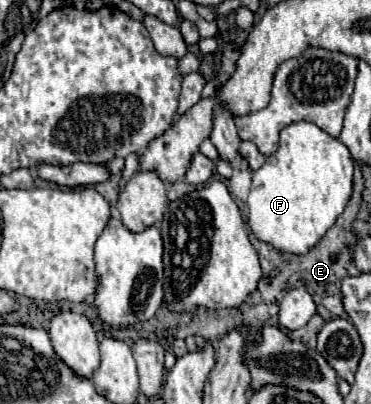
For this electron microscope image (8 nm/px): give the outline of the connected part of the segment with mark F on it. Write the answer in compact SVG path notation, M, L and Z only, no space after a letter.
M307 121L291 123L281 131L279 151L267 157L259 169L251 171L253 183L247 199L251 231L257 235L259 241L273 245L279 253L303 255L311 251L347 207L351 197L351 185L353 185L353 169L355 163L349 155L349 149L345 149L345 145L341 145L339 139L329 137L313 123Z

